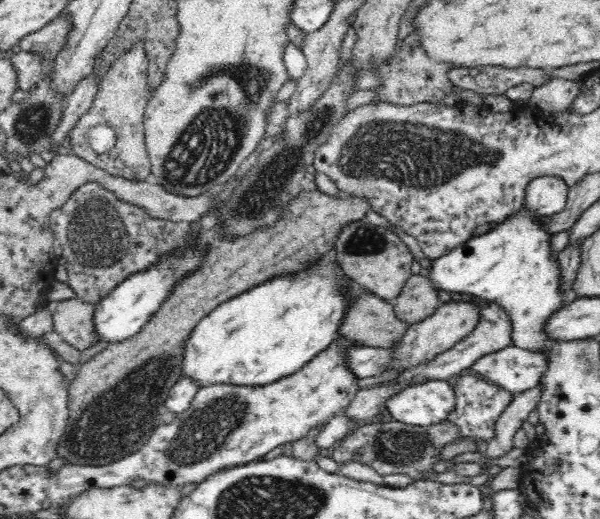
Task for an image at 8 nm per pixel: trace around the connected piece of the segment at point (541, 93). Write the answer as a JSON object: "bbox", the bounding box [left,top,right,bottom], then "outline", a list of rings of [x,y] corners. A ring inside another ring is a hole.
{"bbox":[529,78,582,112],"outline":[[[561,78],[553,79],[548,84],[535,88],[529,99],[532,108],[545,112],[562,112],[573,104],[580,93],[582,81],[571,82]]]}

